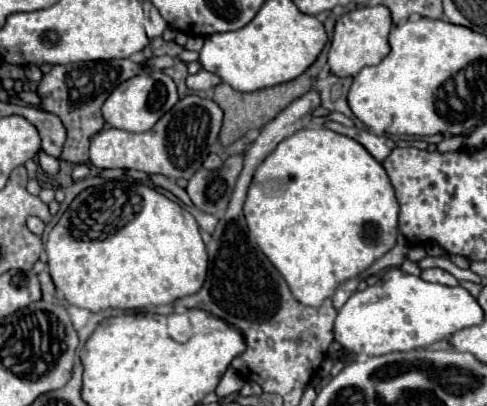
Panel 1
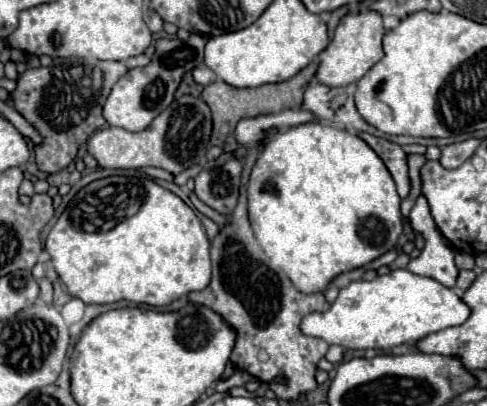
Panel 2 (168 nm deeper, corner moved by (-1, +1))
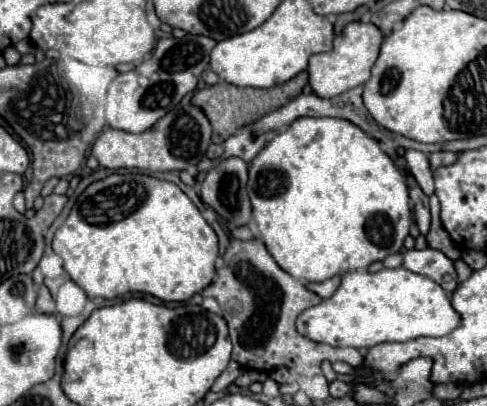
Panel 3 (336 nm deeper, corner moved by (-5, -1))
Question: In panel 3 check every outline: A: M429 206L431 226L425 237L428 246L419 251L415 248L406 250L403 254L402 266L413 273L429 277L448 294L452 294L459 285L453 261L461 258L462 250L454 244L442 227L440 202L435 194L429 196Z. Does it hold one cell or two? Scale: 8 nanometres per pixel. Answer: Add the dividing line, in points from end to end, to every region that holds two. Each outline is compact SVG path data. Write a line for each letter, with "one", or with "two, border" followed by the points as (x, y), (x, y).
A: two, border (428, 246), (441, 250), (452, 261)

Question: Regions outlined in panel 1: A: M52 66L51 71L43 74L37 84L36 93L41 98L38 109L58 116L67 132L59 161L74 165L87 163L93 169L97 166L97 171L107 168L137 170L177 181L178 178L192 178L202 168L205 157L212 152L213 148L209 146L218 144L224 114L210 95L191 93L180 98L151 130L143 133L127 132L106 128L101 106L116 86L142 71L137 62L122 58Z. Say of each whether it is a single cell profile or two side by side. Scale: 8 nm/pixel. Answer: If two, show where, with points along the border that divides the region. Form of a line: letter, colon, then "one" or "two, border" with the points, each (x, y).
A: two, border (104, 126), (90, 140), (88, 147), (89, 163)

